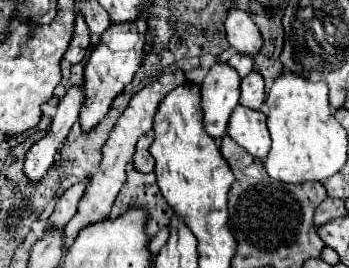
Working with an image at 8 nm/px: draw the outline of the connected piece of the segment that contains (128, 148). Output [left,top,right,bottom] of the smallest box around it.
[64,71,186,249]

